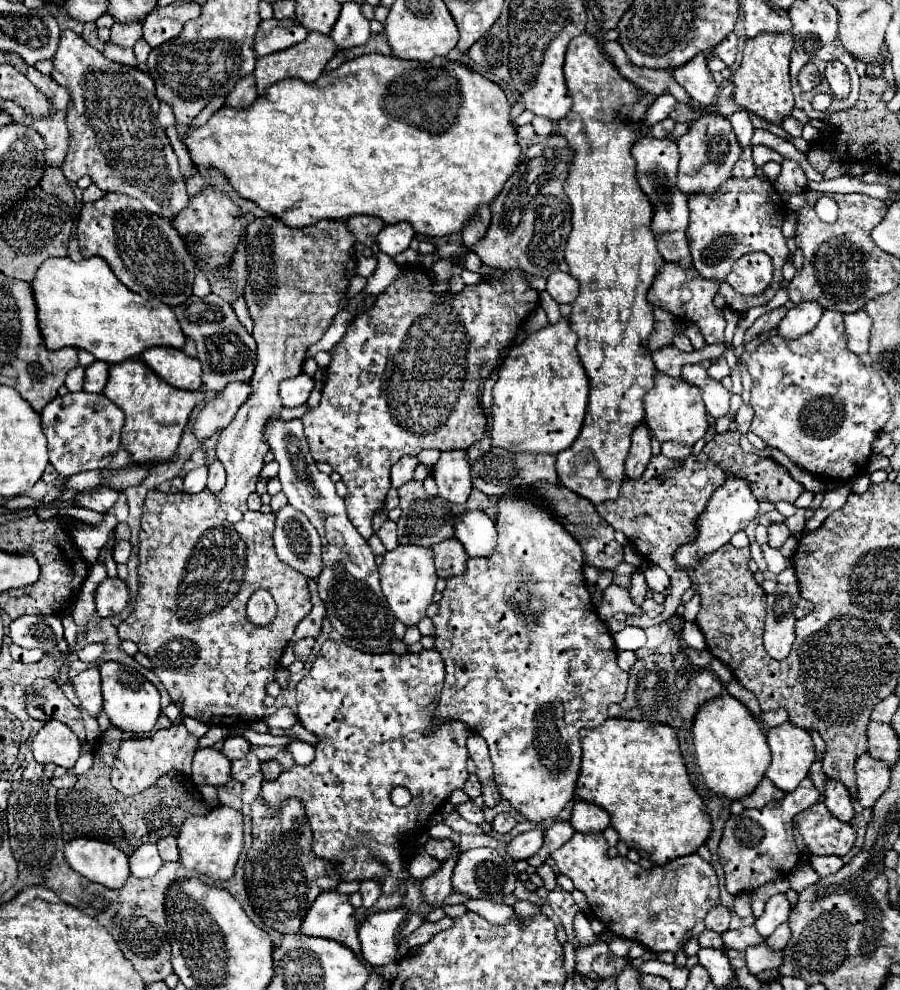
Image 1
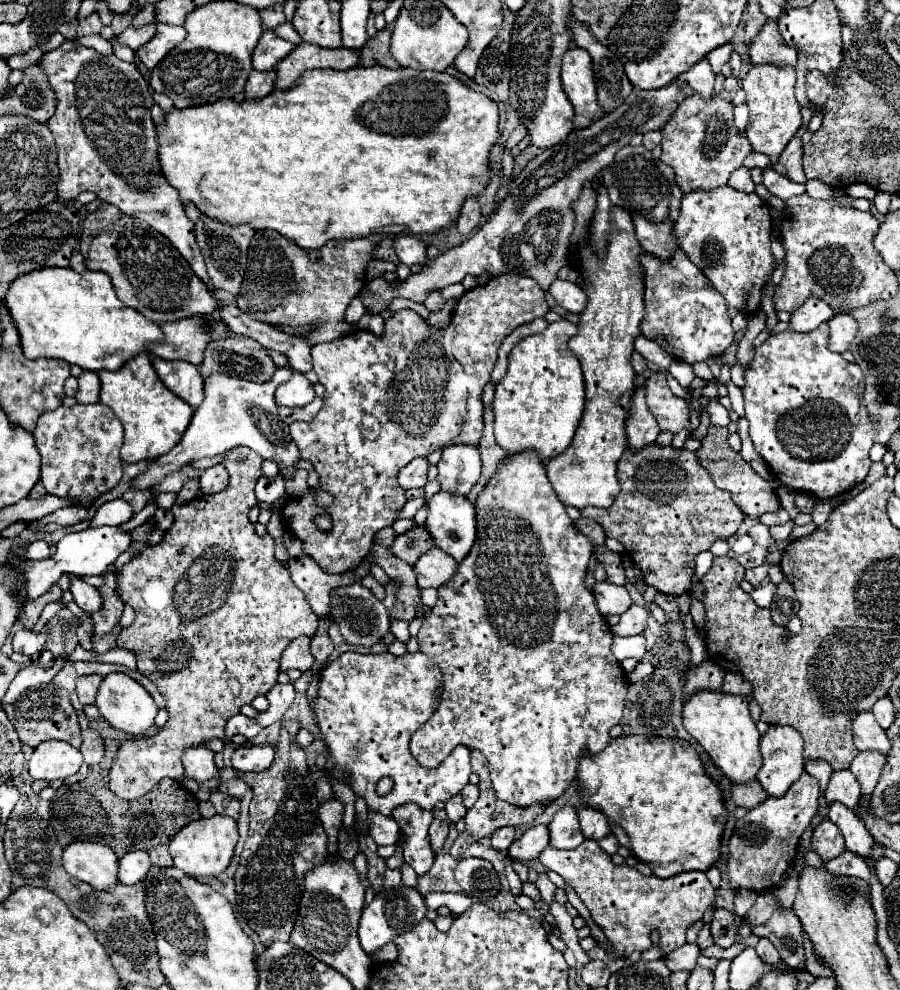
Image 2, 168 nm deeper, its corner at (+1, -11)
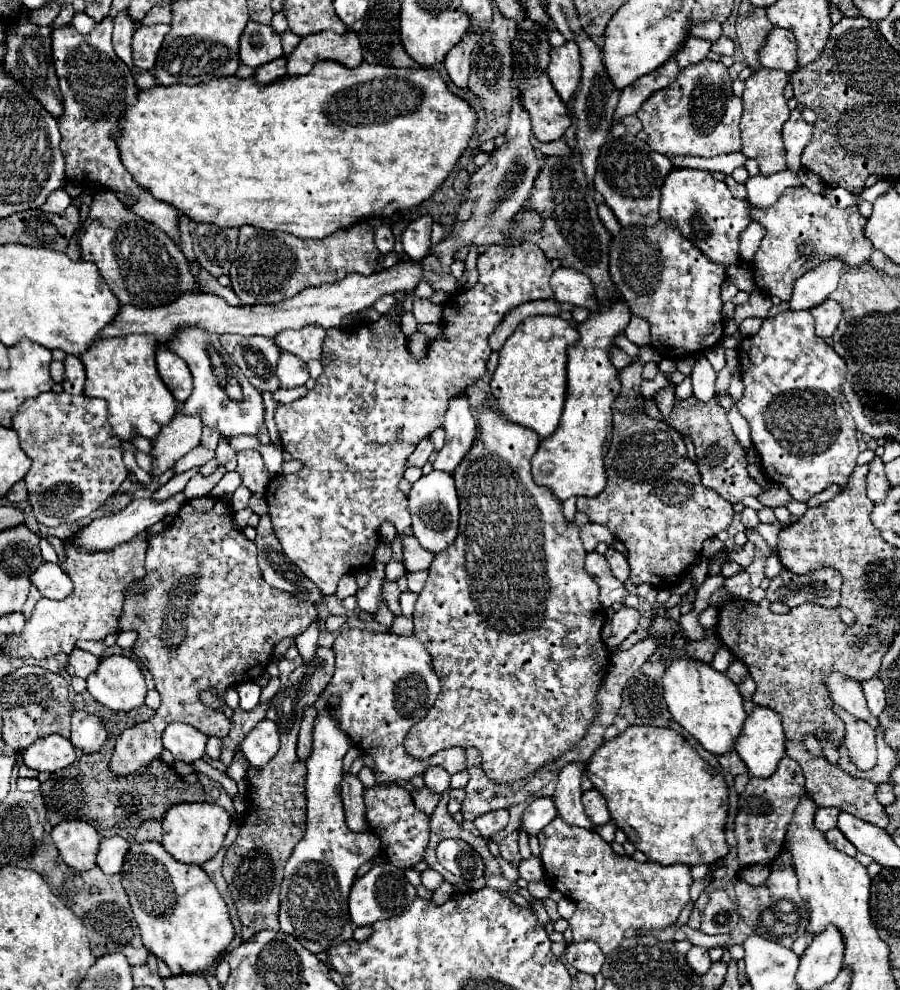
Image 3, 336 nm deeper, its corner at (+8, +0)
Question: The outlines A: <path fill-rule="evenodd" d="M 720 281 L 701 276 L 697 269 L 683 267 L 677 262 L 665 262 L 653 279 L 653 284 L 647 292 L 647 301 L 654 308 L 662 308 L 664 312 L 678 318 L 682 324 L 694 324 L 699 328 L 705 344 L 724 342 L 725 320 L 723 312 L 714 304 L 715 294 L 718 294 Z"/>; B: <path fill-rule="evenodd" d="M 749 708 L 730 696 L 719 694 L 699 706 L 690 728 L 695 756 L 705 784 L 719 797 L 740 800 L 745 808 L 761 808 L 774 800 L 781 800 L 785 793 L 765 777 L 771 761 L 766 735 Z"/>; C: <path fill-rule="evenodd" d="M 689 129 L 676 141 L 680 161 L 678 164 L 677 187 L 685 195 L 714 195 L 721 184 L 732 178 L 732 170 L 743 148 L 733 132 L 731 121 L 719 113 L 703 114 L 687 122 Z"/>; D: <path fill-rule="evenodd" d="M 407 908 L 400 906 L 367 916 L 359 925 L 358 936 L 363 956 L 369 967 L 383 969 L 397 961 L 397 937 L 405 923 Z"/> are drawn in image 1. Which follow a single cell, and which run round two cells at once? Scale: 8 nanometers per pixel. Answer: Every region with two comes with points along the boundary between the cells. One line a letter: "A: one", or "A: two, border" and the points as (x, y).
A: one
B: two, border (764, 776), (752, 789), (741, 800)
C: one
D: one

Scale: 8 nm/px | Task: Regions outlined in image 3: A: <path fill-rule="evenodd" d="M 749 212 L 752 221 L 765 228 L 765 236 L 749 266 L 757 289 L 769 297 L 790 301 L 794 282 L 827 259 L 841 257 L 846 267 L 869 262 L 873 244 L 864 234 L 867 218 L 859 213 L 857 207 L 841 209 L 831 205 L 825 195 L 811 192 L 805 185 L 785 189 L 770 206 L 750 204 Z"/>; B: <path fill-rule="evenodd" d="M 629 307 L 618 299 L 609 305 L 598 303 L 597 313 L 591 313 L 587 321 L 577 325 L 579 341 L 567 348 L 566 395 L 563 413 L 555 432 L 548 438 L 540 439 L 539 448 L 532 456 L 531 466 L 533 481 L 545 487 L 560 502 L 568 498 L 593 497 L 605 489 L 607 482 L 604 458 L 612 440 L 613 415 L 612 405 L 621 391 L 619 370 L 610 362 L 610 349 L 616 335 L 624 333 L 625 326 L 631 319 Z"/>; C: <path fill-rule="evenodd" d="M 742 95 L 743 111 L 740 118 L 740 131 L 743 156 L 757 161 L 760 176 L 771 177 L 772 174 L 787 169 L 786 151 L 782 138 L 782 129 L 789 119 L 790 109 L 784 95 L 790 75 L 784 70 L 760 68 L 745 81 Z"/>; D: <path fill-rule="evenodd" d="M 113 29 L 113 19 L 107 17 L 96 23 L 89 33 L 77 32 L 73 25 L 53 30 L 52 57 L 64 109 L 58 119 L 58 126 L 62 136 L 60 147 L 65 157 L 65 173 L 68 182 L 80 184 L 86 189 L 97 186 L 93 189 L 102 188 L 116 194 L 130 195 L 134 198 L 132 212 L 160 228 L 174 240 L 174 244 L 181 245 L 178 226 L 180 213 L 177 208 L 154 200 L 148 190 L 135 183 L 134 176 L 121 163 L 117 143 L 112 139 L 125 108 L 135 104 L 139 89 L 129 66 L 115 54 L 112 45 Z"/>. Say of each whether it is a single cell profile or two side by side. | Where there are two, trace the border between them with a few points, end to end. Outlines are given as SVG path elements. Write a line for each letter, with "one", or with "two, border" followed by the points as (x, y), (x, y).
A: one
B: one
C: one
D: one

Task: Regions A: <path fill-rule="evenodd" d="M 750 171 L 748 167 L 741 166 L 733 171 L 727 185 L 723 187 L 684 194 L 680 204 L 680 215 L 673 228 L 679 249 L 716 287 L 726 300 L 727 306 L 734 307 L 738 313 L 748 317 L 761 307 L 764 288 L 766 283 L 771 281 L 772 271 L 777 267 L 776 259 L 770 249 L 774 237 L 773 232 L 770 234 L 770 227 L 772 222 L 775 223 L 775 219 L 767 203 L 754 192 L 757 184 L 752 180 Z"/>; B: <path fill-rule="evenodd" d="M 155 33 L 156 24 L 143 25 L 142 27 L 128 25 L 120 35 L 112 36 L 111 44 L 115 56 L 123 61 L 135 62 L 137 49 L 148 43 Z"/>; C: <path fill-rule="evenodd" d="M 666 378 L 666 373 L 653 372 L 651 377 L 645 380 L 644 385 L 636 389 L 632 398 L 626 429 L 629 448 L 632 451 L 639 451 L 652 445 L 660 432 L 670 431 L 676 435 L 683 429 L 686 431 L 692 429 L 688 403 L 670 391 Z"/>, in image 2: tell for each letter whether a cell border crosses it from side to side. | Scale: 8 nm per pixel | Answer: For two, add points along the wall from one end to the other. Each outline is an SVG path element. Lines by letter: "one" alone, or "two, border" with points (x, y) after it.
A: two, border (727, 184), (743, 192), (753, 192)
B: two, border (116, 37), (115, 39), (118, 43), (129, 46), (135, 51)
C: two, border (643, 386), (645, 403), (661, 431)

